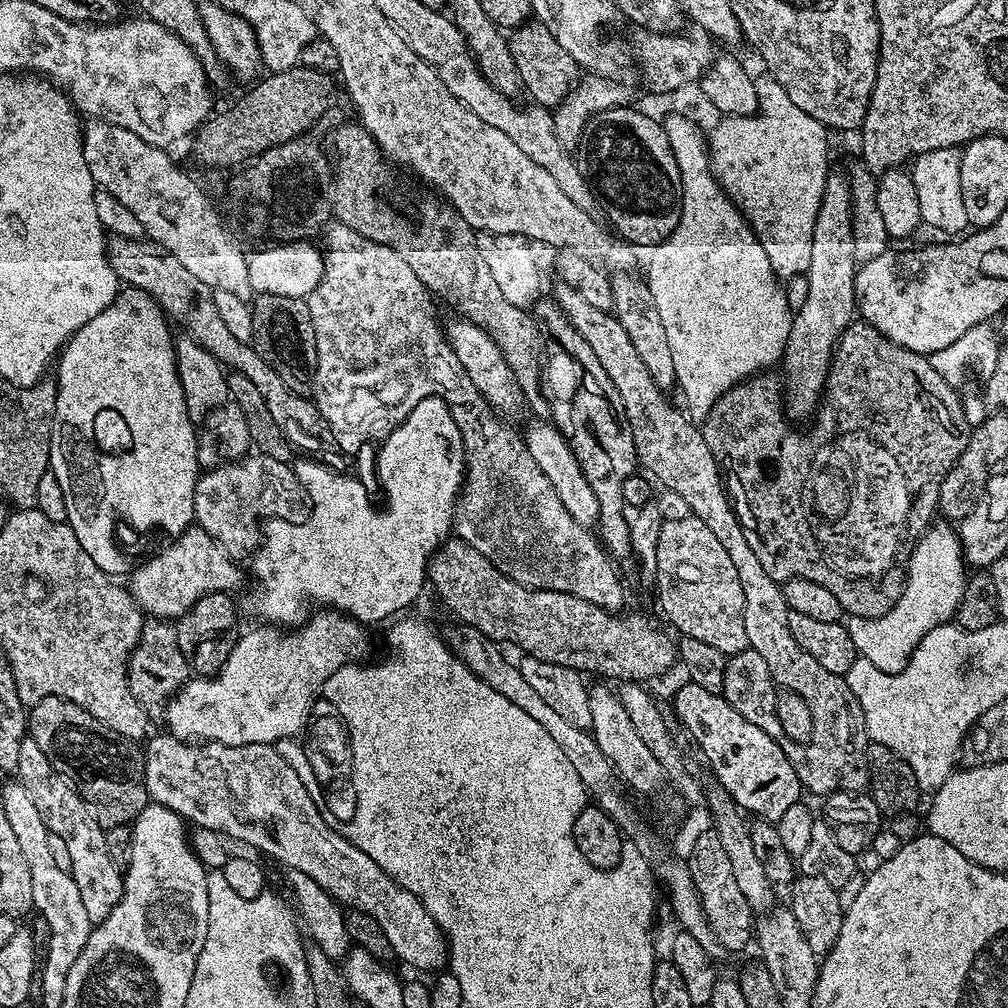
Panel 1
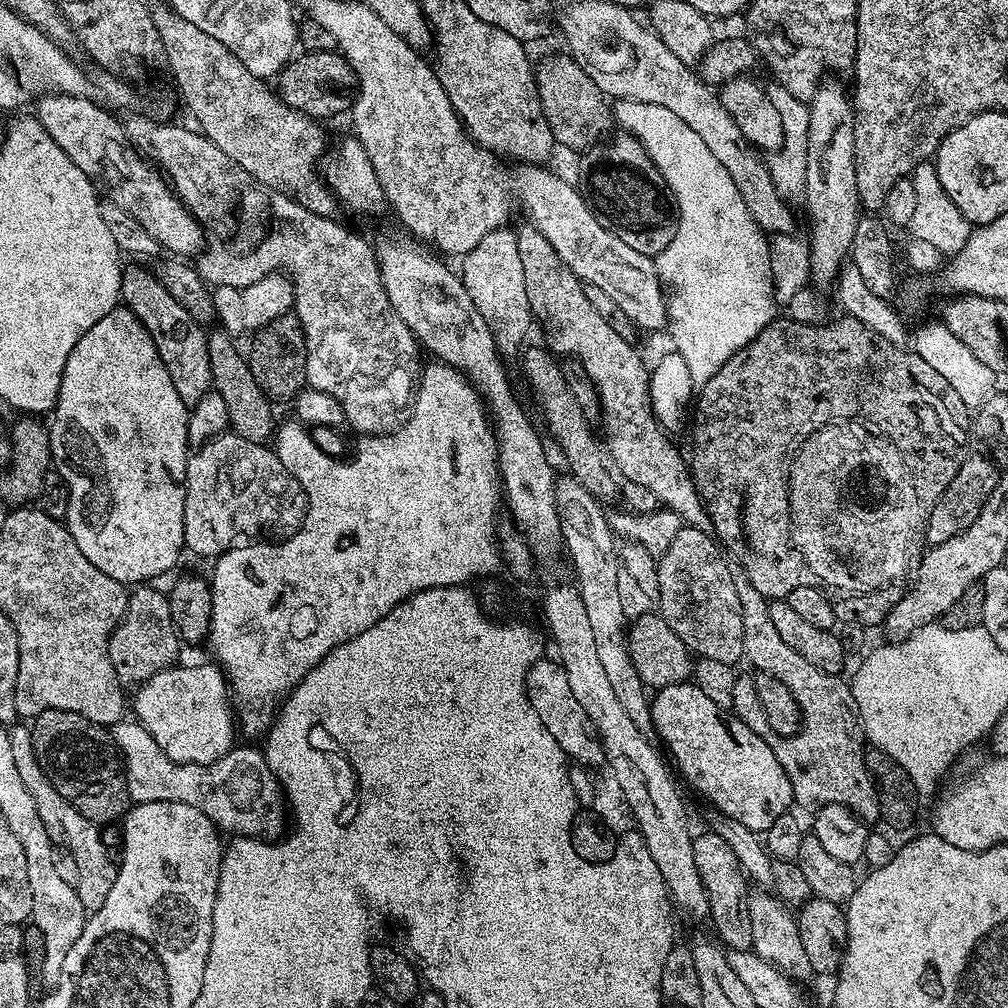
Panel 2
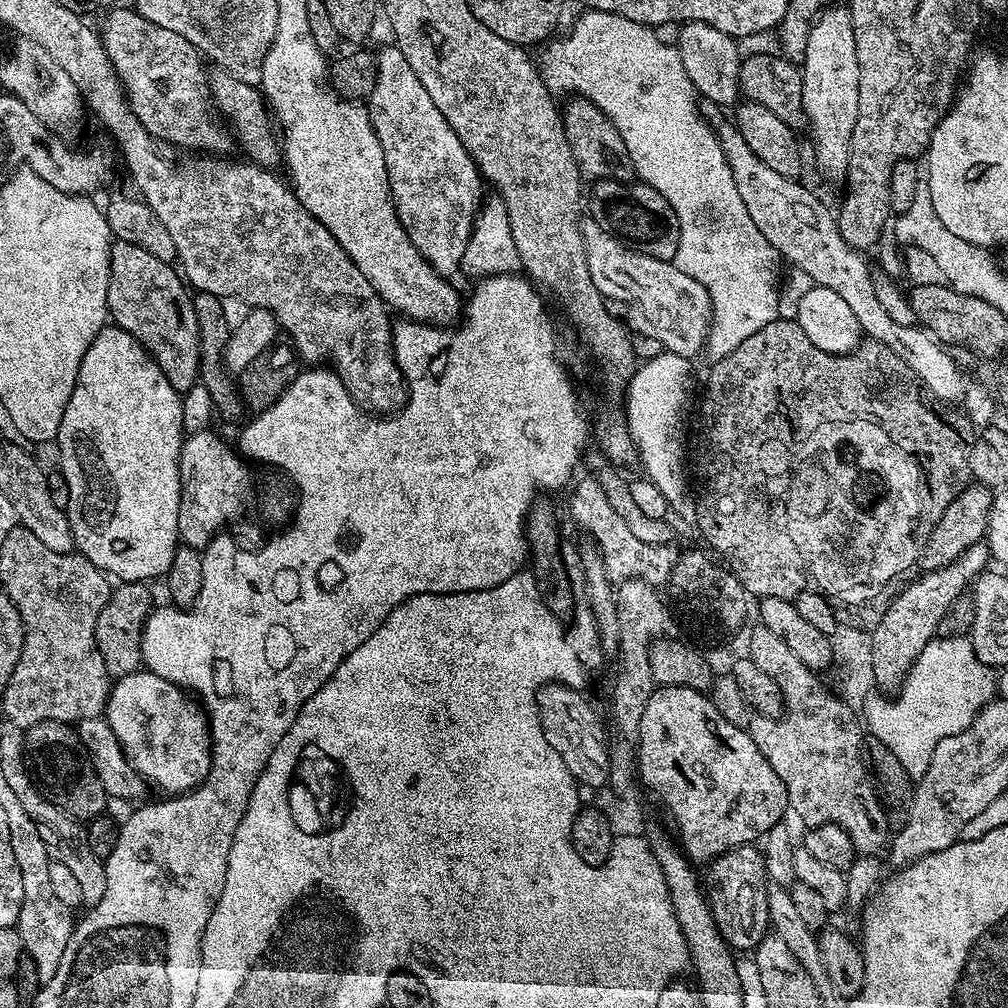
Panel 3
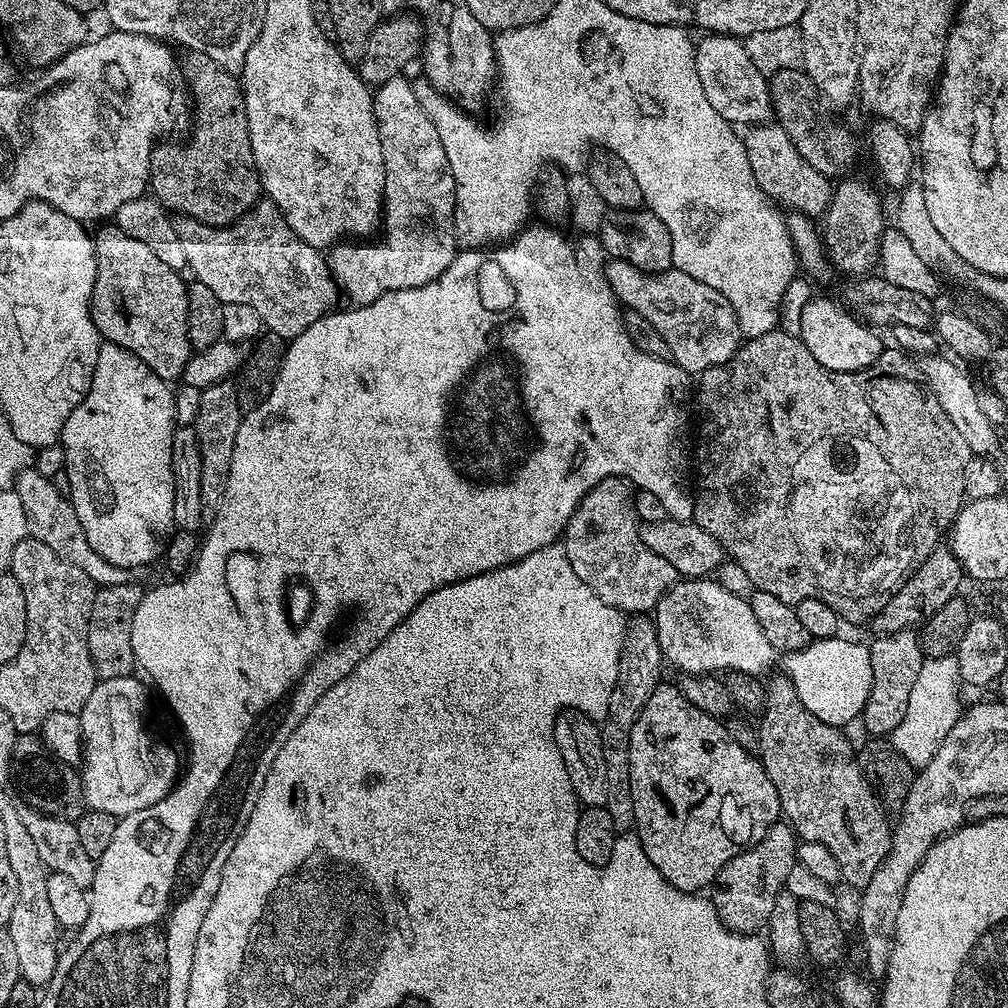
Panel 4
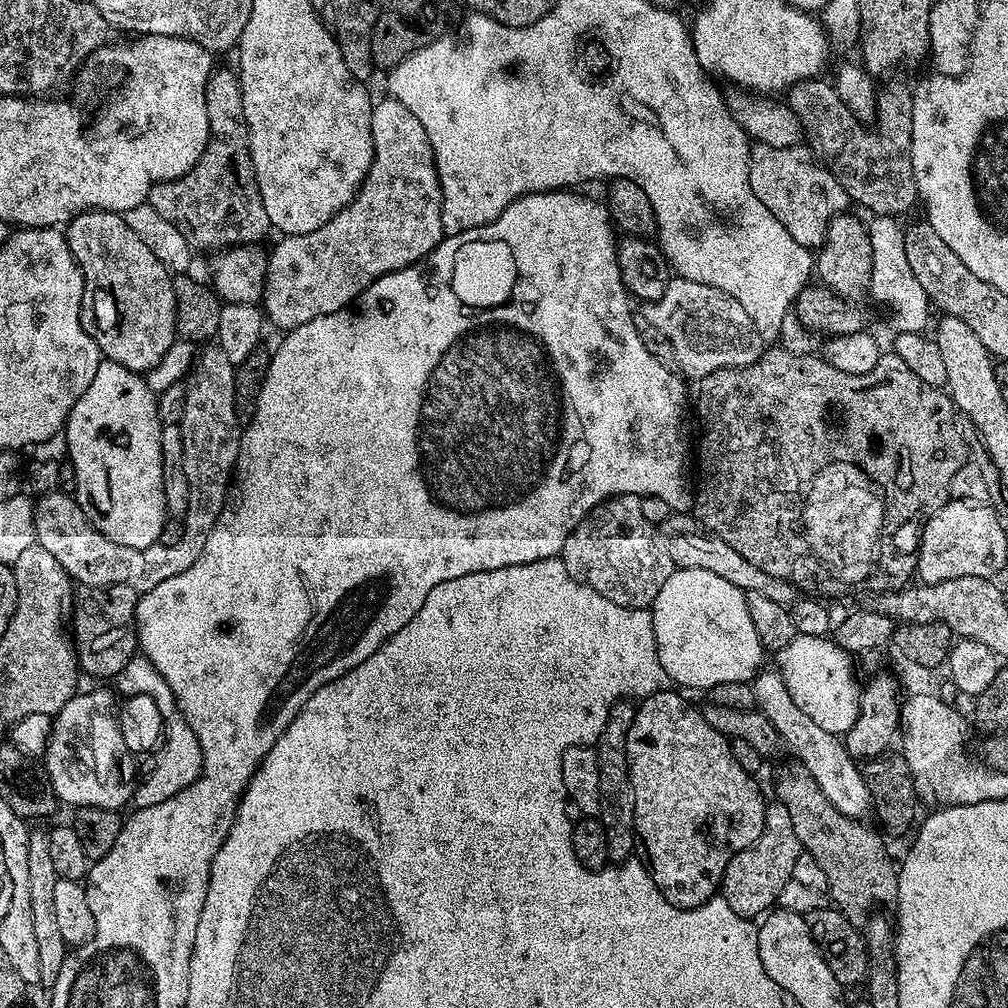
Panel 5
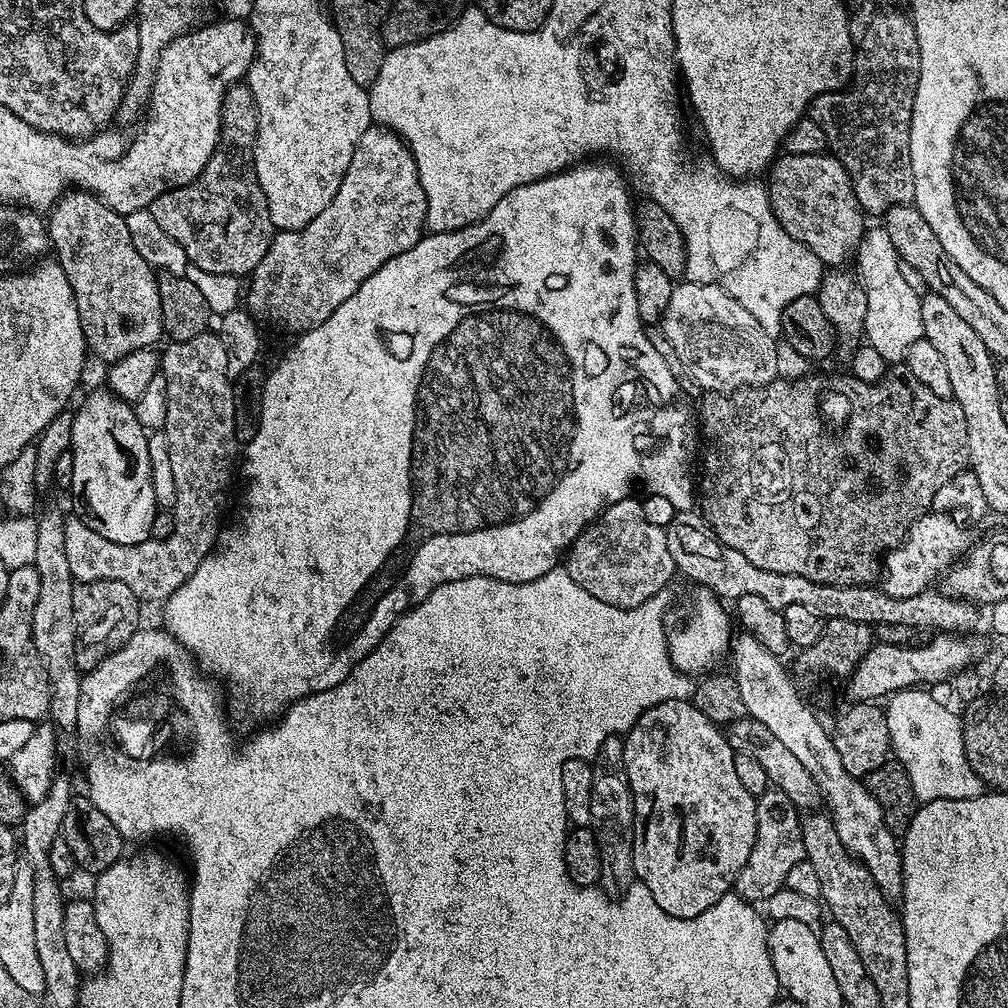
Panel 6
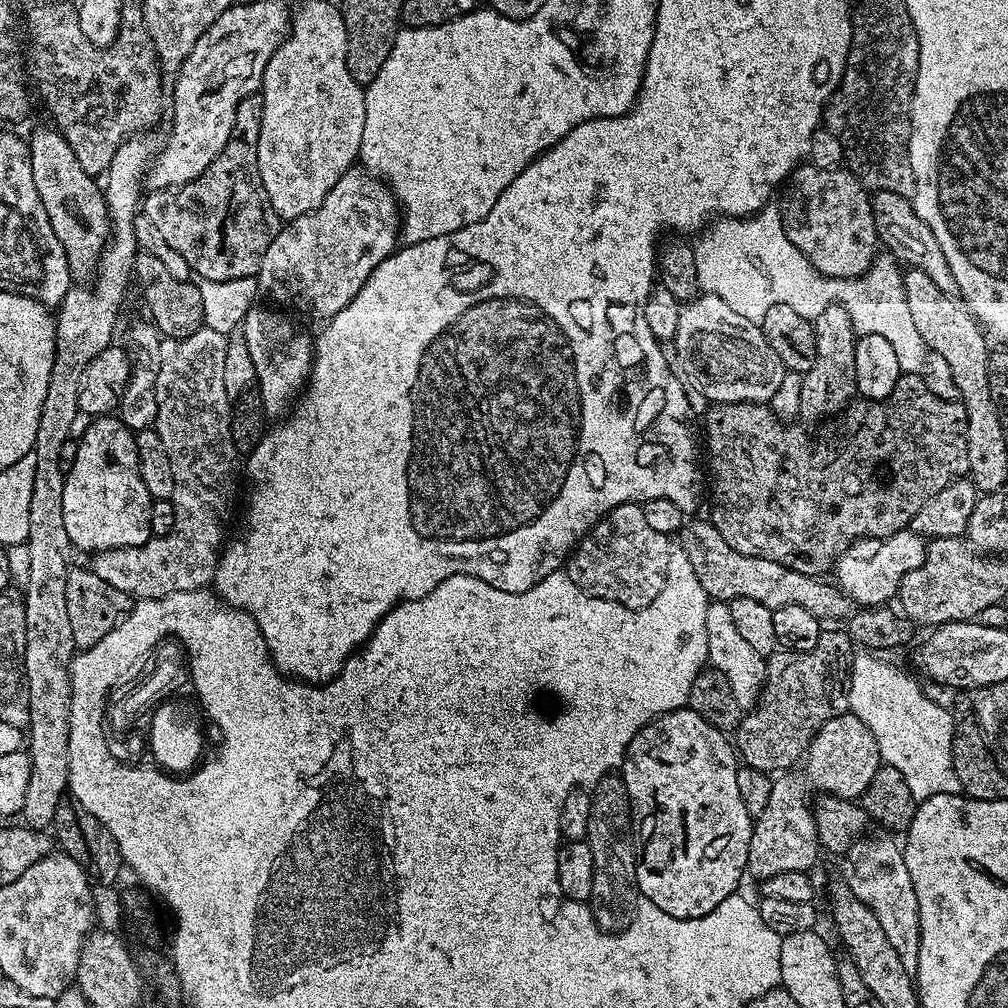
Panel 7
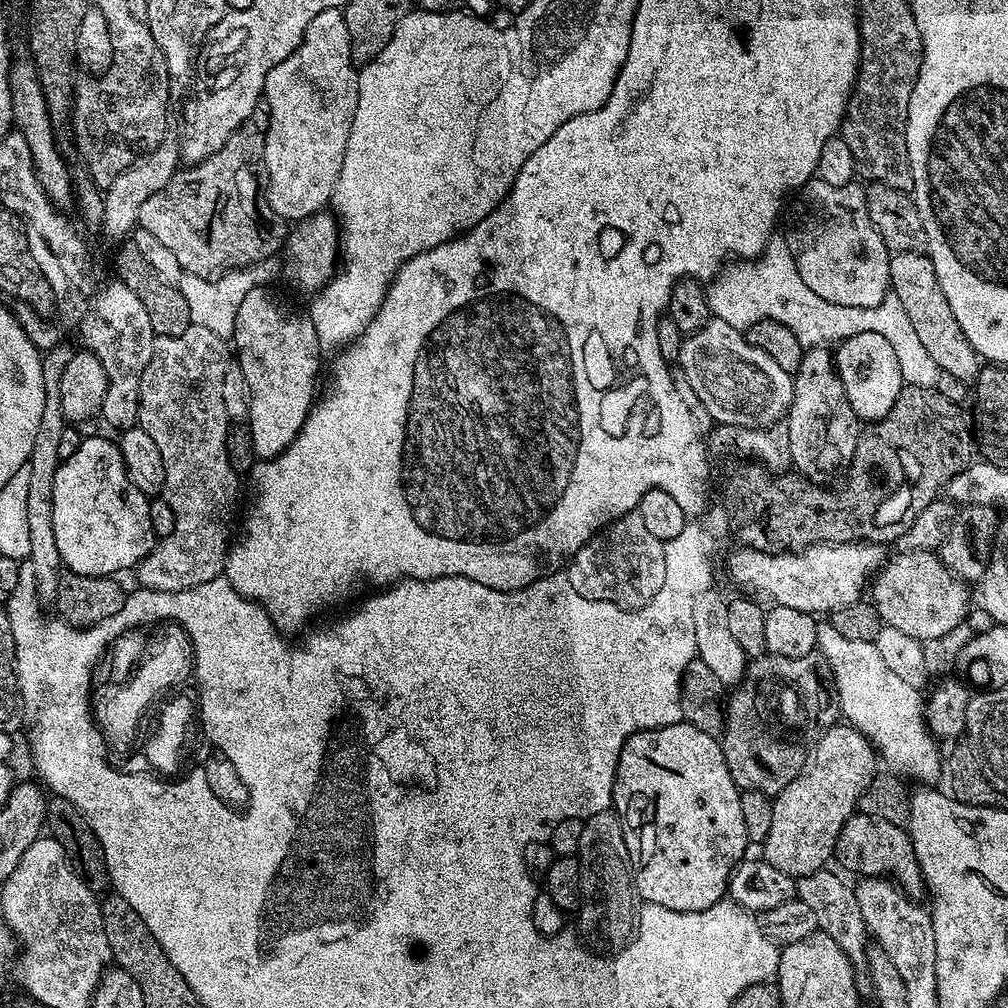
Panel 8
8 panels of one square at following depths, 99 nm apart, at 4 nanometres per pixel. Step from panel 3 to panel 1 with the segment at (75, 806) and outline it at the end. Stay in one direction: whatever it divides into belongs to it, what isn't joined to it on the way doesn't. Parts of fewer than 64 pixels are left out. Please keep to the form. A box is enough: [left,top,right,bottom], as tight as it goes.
[28,696,150,830]

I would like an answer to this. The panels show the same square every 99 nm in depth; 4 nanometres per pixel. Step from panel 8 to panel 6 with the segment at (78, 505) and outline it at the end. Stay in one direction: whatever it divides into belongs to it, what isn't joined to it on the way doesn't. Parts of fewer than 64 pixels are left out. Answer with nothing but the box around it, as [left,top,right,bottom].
[70,390,158,544]

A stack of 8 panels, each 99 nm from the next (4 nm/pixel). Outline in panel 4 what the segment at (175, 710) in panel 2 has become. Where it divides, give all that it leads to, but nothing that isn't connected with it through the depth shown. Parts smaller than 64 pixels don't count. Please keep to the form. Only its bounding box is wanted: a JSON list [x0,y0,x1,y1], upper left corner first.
[78,675,182,818]

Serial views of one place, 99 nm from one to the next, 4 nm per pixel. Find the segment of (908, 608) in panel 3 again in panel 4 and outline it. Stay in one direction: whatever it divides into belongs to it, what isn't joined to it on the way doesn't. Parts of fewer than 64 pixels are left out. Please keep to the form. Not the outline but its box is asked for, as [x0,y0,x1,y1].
[862,631,926,738]

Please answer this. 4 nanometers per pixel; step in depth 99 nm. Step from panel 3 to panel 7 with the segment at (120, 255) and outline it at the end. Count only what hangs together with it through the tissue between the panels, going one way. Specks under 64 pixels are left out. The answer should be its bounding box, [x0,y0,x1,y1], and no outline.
[26,127,110,277]

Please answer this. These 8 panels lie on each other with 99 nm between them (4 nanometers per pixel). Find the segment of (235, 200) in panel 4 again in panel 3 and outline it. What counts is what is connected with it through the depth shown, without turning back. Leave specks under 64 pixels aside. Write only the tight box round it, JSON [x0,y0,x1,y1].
[102,6,234,154]

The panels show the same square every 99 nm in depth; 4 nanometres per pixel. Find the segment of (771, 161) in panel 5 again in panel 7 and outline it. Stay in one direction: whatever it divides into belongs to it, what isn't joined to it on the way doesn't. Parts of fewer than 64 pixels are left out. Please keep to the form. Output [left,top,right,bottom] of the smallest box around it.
[778,162,878,279]

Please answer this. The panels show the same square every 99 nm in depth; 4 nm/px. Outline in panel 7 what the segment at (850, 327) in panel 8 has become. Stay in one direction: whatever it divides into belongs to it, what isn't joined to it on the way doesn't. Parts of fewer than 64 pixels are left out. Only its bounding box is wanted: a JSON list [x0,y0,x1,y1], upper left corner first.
[695,210,928,373]

